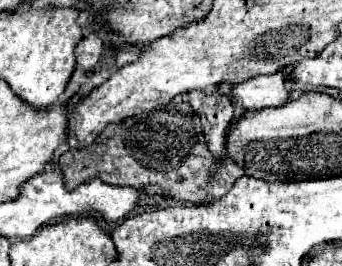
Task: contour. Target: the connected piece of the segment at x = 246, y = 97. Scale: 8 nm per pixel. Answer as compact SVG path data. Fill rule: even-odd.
M277 72L239 82L233 86L231 96L239 100L245 110L283 106L289 100L289 92L285 90L285 74Z

